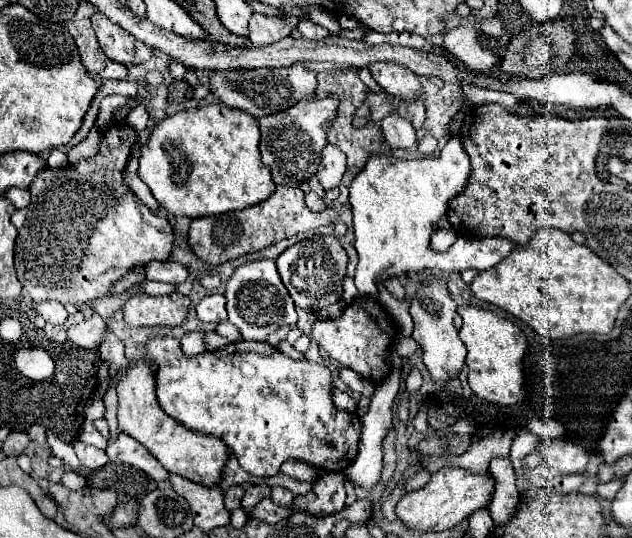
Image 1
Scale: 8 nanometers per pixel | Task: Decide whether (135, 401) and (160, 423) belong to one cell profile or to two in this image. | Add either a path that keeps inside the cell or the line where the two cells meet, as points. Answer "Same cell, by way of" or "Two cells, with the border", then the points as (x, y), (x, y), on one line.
Same cell, by way of (146, 411)

